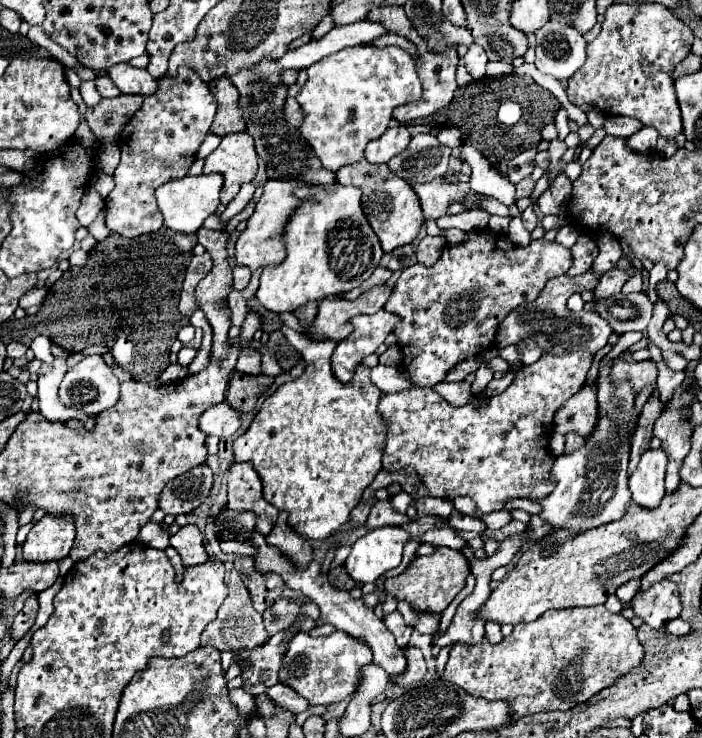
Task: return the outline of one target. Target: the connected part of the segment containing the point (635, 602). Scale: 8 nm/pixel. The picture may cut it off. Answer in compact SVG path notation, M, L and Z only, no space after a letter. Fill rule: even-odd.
M658 581L650 589L636 595L630 603L636 617L648 623L656 631L664 631L666 623L680 617L682 605L676 591L676 583L672 581Z

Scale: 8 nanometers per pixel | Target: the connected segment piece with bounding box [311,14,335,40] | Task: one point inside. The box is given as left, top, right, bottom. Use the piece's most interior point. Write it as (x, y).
(327, 23)

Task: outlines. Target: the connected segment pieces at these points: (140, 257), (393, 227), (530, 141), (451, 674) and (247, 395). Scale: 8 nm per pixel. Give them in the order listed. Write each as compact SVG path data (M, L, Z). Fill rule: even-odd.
M162 227L156 233L136 237L136 239L126 239L122 235L110 233L108 239L104 239L102 243L96 243L84 267L72 267L50 287L50 295L46 295L36 315L28 315L24 319L12 319L10 321L14 323L12 333L8 329L6 335L14 335L14 339L24 339L22 341L24 345L30 345L30 341L38 335L46 335L68 353L78 353L94 343L104 343L112 347L118 337L126 337L134 343L134 355L138 359L146 359L146 369L142 369L146 371L146 377L138 377L138 379L154 381L170 365L168 355L170 355L172 343L176 341L178 331L190 323L186 317L180 315L178 299L182 291L184 273L186 273L186 267L190 265L192 249L196 247L196 243L198 243L196 235L176 233L166 227Z
M363 157L360 161L352 165L344 165L336 172L337 182L341 185L351 184L362 189L362 203L364 203L364 213L368 215L368 221L374 229L374 233L380 237L384 253L394 251L396 247L412 243L420 227L424 223L424 213L418 203L418 195L412 191L412 187L396 177L386 165L371 164Z
M512 73L512 75L504 75L500 79L484 77L478 81L472 81L466 87L458 87L452 103L448 103L444 109L436 111L434 115L420 119L418 123L430 125L430 127L446 127L446 125L458 127L462 133L464 145L472 145L474 149L478 149L486 157L486 161L502 177L506 177L508 161L514 159L518 153L522 153L530 147L536 147L542 141L540 131L544 125L554 121L558 109L560 109L560 103L550 91L536 85L534 79L528 75L522 77L522 75ZM504 101L518 101L522 107L522 119L512 127L502 125L496 117L496 111Z
M604 605L596 607L568 607L568 609L548 609L542 617L532 623L516 625L510 637L492 645L484 637L476 645L456 643L450 651L450 659L444 673L438 675L450 681L474 697L484 697L488 701L506 701L512 719L542 711L568 711L580 703L586 703L598 691L616 683L622 675L628 675L644 659L644 647L636 637L636 629L628 619L618 613L610 613Z
M234 371L230 375L230 385L228 385L228 395L226 401L236 409L236 411L252 411L256 407L258 397L274 383L274 377L268 375L240 375Z

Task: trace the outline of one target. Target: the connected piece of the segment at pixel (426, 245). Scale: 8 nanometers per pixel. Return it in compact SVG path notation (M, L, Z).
M424 237L416 251L418 262L424 263L424 265L434 265L438 261L444 245L446 245L444 237Z

